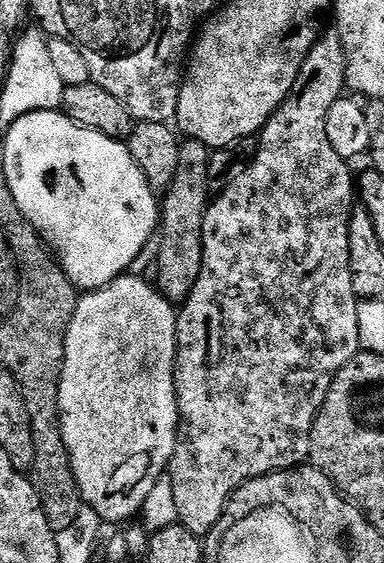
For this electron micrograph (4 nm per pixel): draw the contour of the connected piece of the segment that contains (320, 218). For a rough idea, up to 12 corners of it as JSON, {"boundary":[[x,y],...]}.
{"boundary":[[322,34],[205,208],[180,526],[297,463],[361,351]]}

